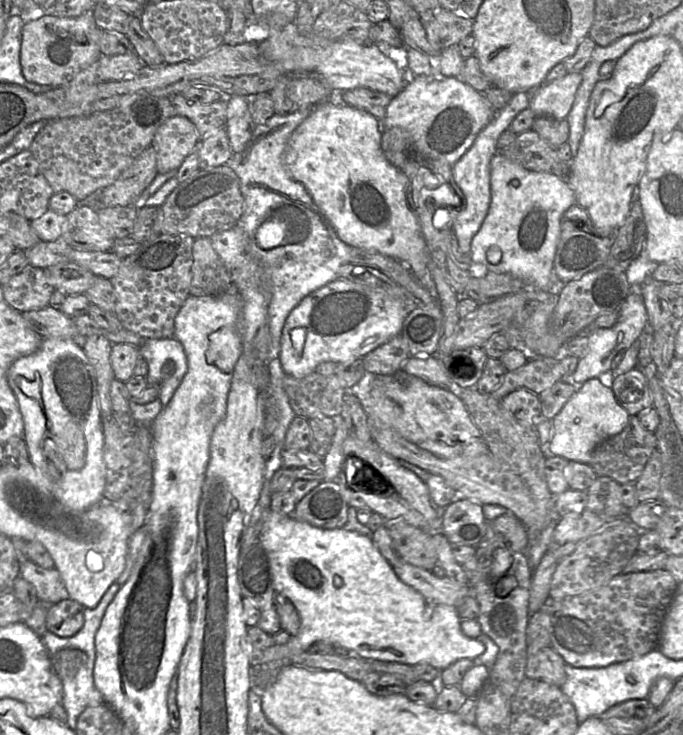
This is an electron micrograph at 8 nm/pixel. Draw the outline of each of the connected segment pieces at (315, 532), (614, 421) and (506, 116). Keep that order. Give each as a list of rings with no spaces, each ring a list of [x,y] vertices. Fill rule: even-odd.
[[[269,508],[263,511],[259,543],[269,562],[276,595],[289,599],[301,618],[298,634],[282,645],[288,648],[289,656],[261,666],[251,666],[252,685],[256,683],[260,693],[276,681],[284,667],[292,664],[293,657],[308,651],[317,641],[334,643],[360,658],[410,665],[429,664],[440,672],[457,660],[475,659],[485,651],[481,641],[463,634],[457,606],[432,603],[404,583],[366,535],[345,529],[317,528],[295,519],[293,515]]]
[[[591,378],[575,391],[570,400],[552,419],[550,451],[568,461],[590,464],[594,449],[606,439],[619,434],[627,425],[628,412],[619,403],[611,387]]]
[[[518,92],[513,94],[508,104],[500,111],[496,111],[493,120],[481,130],[470,149],[452,165],[454,180],[464,195],[464,205],[455,218],[452,231],[457,237],[461,252],[468,257],[472,239],[480,229],[489,209],[491,200],[491,160],[499,152],[497,148],[498,138],[505,130],[509,129],[515,117],[525,109],[530,109],[527,93]]]

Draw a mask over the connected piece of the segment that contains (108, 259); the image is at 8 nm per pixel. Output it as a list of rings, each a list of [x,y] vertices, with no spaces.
[[[72,248],[69,261],[84,267],[95,276],[112,279],[118,272],[123,259],[110,250],[93,252]]]

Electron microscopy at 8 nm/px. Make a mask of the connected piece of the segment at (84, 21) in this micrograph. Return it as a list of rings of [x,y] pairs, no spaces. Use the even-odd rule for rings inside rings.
[[[93,9],[77,17],[43,17],[25,22],[22,29],[20,64],[25,79],[39,85],[58,87],[67,84],[81,70],[102,57],[98,45]]]

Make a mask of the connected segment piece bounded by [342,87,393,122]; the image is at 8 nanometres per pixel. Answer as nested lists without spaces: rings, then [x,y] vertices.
[[[366,87],[352,88],[342,91],[344,104],[372,114],[379,122],[386,116],[393,97]]]

